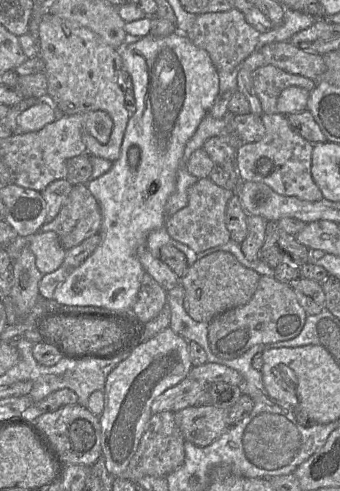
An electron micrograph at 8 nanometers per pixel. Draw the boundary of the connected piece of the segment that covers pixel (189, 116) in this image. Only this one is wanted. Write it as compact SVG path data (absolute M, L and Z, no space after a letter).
M179 31L161 38L148 34L125 44L121 48L121 60L123 69L133 82L136 110L127 123L119 158L113 162L109 171L86 184L100 207L102 222L99 233L102 241L55 289L52 299L68 306L102 307L122 317L134 319L131 310L145 273L139 256L147 248L150 232L165 227L165 206L176 190L177 171L185 146L214 104L219 93L219 77L208 53Z

